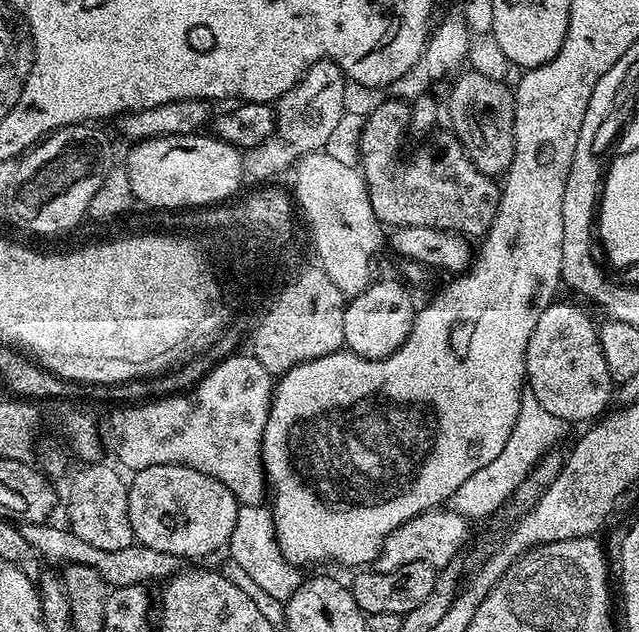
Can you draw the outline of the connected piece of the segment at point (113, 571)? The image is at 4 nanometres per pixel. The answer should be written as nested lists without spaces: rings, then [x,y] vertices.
[[[24,523],[20,525],[22,535],[26,535],[26,543],[34,547],[34,551],[49,566],[63,567],[65,565],[89,565],[102,575],[109,586],[117,585],[144,585],[148,581],[163,582],[173,576],[181,568],[181,558],[166,555],[162,551],[154,551],[150,547],[133,543],[130,547],[122,547],[122,551],[98,551],[98,547],[90,547],[83,539],[78,539],[71,529],[52,525],[53,523]]]

